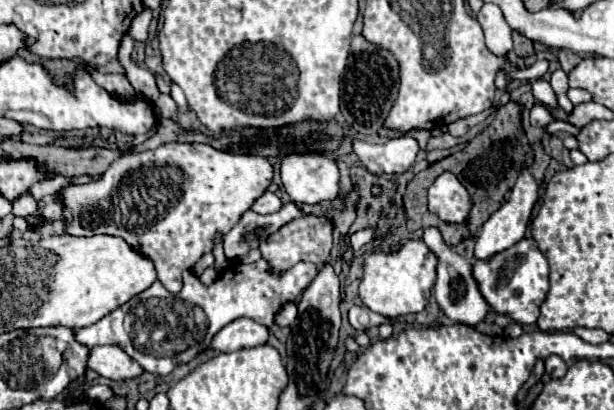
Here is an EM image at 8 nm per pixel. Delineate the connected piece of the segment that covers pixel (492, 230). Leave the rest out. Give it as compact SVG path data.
M524 169L514 185L514 189L510 191L508 199L504 201L504 205L478 229L478 237L476 237L476 249L474 249L474 257L480 261L490 261L496 253L506 251L508 247L512 247L514 243L518 243L524 233L526 233L526 225L532 213L532 207L538 199L538 185L536 179L532 177L532 173L528 169Z

